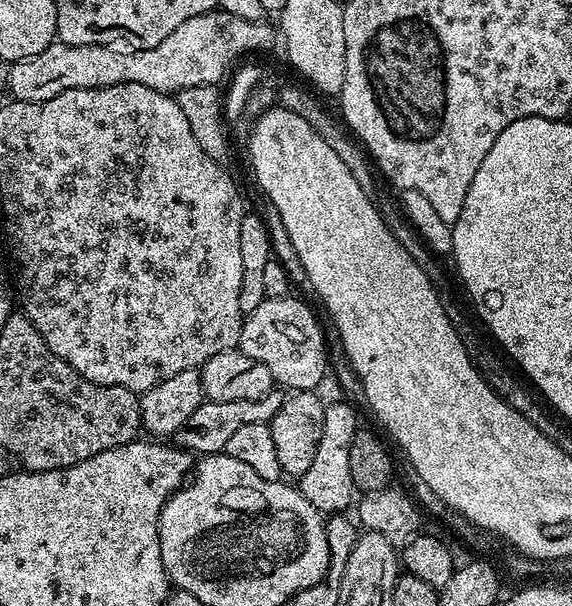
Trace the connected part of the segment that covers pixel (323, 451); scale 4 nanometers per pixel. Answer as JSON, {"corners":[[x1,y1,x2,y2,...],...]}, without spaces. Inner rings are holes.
{"corners":[[342,401,326,405,320,447,316,447,316,456,312,458,308,471,304,471,304,475,296,481,296,488,304,495,304,499,308,499,308,503,312,503,312,507,316,507,323,515,345,514,346,508,350,504,351,508,356,501,356,490,352,483,352,439,360,428,360,422,354,414,355,406]]}

